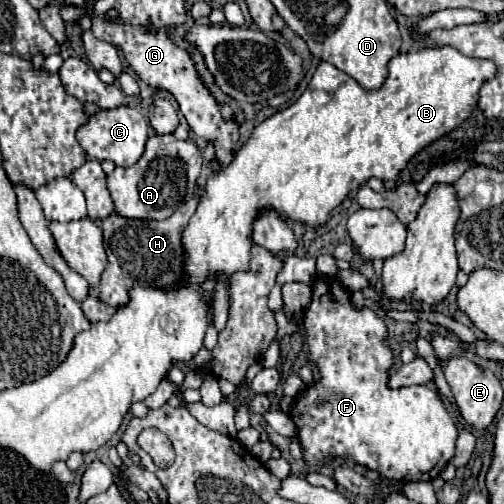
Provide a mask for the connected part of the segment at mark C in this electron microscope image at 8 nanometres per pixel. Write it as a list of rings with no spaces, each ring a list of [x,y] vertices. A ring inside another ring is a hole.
[[[120,106],[114,110],[102,110],[102,112],[90,116],[90,122],[80,126],[76,138],[78,138],[80,146],[86,150],[88,158],[94,158],[100,162],[112,160],[116,166],[128,168],[132,164],[136,164],[144,152],[144,144],[148,138],[148,122],[140,114],[138,108]]]

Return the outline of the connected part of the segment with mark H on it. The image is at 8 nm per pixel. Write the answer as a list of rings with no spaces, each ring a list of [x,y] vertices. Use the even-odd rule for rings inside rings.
[[[198,188],[196,196],[182,204],[168,220],[128,220],[118,214],[110,214],[106,220],[100,222],[104,232],[104,248],[108,256],[108,264],[102,272],[100,284],[90,286],[88,294],[102,300],[104,304],[116,308],[128,302],[128,288],[130,286],[156,286],[168,288],[178,284],[182,278],[182,262],[184,250],[180,244],[180,232],[188,224],[190,216],[198,206],[198,198],[202,188]]]

